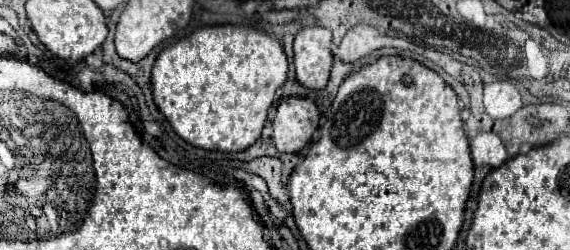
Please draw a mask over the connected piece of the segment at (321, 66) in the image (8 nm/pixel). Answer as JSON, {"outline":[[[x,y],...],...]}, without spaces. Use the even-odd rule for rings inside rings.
{"outline":[[[321,25],[303,27],[295,35],[293,63],[295,63],[295,77],[301,85],[309,89],[323,89],[327,85],[333,63],[329,43],[331,43],[331,31]]]}

